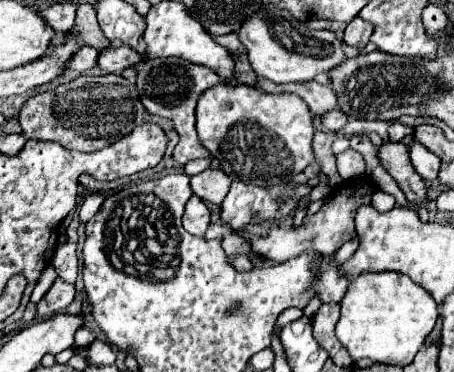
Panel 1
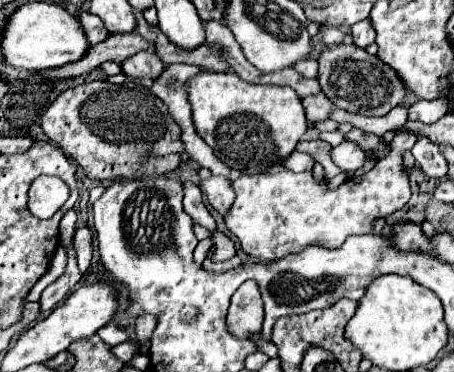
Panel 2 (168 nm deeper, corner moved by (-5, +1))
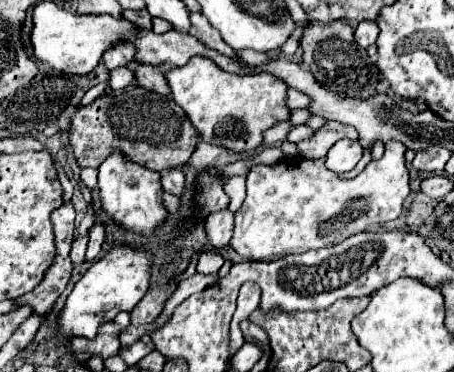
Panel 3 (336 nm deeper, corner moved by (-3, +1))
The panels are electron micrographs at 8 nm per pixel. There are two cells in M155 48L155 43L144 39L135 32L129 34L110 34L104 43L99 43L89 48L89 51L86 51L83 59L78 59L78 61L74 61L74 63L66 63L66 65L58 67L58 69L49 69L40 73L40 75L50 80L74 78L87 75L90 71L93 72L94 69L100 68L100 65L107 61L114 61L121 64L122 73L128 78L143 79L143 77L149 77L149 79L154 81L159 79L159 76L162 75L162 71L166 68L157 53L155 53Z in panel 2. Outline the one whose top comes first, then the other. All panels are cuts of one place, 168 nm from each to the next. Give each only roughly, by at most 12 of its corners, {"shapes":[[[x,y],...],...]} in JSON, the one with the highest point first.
{"shapes":[[[132,32],[110,34],[83,59],[40,73],[45,79],[87,75],[123,63],[156,44]],[[155,51],[120,63],[128,78],[159,79],[166,66]]]}

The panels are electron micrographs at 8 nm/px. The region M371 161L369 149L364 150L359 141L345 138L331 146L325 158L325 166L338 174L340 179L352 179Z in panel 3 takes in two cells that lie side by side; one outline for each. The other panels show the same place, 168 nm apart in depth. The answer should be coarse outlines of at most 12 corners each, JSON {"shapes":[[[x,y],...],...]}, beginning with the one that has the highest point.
{"shapes":[[[352,139],[337,141],[325,166],[335,174],[351,171],[364,147]],[[369,149],[363,151],[363,157],[351,171],[340,173],[340,179],[352,179],[359,175],[372,161]]]}

